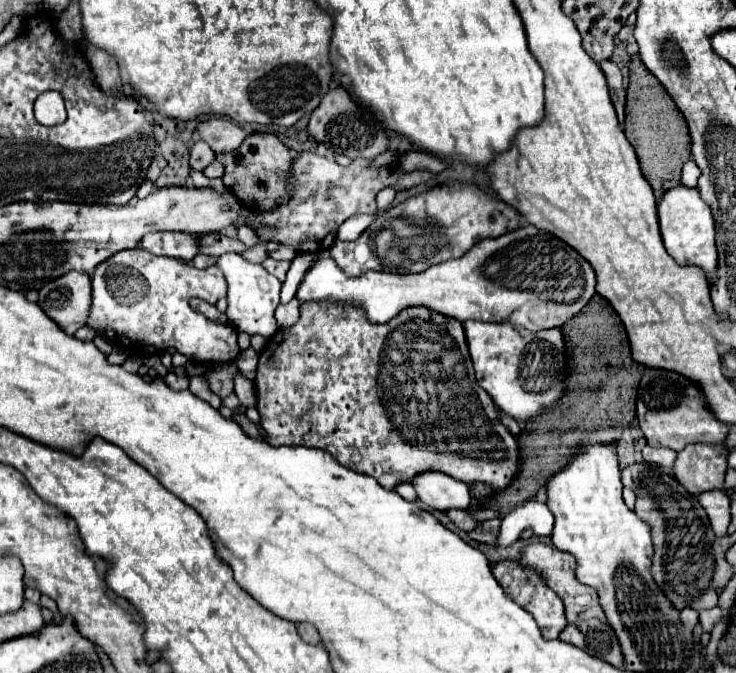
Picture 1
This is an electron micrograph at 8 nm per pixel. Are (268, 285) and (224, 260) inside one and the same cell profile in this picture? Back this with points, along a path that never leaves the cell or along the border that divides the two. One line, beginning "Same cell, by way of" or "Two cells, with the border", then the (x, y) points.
Same cell, by way of (265, 284), (264, 275)

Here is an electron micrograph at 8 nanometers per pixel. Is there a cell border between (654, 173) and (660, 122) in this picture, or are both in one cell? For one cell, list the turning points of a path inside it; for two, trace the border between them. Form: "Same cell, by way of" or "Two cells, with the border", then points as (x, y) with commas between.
Same cell, by way of (662, 147)

